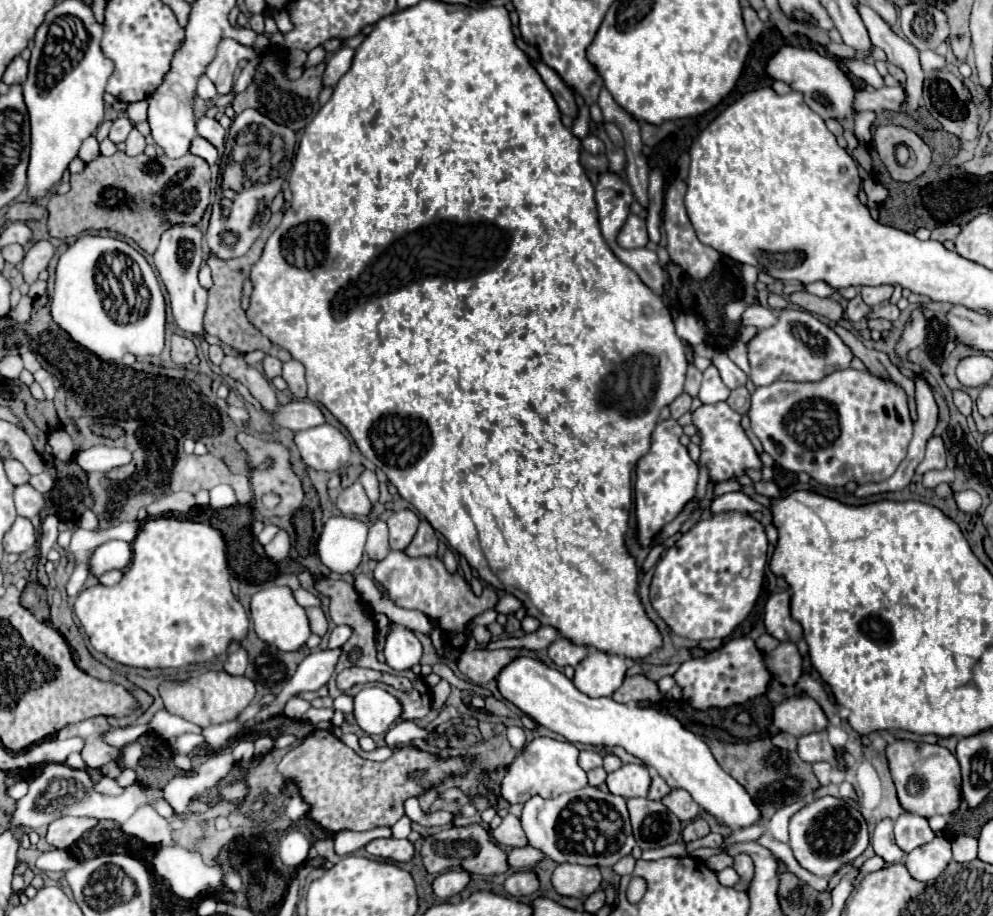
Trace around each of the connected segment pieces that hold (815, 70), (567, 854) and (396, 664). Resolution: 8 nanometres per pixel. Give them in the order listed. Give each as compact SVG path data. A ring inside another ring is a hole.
M781 46L769 60L767 60L767 74L773 80L781 80L791 86L791 90L801 92L807 106L817 112L821 118L847 118L853 116L853 96L855 88L851 80L839 70L837 62L831 56L821 56L815 50L805 48L793 48L793 46Z
M595 786L565 792L557 798L533 796L523 806L521 826L529 844L557 864L569 862L585 866L613 866L635 846L625 798Z
M393 624L385 642L385 662L395 670L403 672L421 660L421 642L405 626Z

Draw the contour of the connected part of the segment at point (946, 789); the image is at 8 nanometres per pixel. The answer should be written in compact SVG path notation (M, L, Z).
M893 740L887 746L887 758L889 758L891 776L893 776L893 782L897 788L899 804L909 814L917 814L923 818L931 818L937 814L949 816L959 808L959 804L961 804L961 770L959 770L957 758L947 748L943 748L939 744L919 744L919 742L911 742L911 740Z

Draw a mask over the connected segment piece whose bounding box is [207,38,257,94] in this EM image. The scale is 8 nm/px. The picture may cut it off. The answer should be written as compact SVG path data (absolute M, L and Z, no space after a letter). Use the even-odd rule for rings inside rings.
M233 38L221 40L219 48L217 48L217 56L207 68L207 76L217 86L217 92L227 94L233 86L233 72L235 72L239 60L247 60L247 58L255 58L255 56L257 56L255 48L243 46Z

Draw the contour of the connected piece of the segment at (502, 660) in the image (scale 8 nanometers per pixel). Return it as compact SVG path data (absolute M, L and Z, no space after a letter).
M475 650L475 652L461 652L459 654L459 670L473 684L483 686L485 682L493 680L499 674L499 668L509 664L519 654L529 654L529 656L539 658L535 652L523 652L523 650Z

